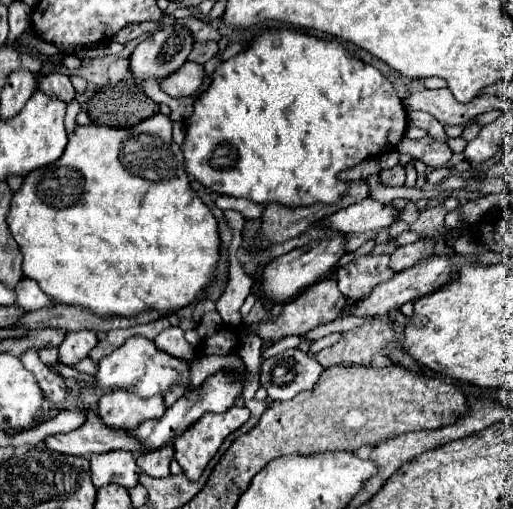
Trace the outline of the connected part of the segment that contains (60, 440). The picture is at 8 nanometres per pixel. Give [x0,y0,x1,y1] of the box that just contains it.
[46,410,144,456]

